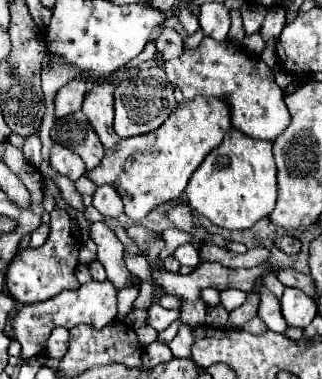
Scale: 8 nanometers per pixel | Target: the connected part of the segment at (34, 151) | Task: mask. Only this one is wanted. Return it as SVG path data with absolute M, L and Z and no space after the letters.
M32 134L32 136L28 136L26 138L26 142L24 142L24 146L22 146L22 150L24 150L24 156L28 158L28 162L32 162L32 166L40 166L40 138L38 138L38 134Z

